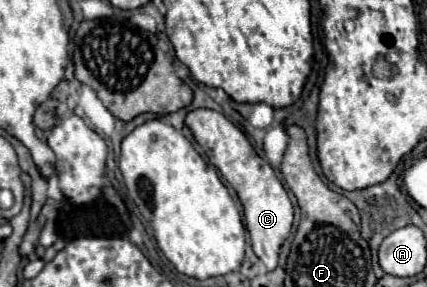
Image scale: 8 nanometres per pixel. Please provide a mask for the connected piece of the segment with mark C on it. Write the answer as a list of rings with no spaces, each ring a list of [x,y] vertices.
[[[195,109],[187,113],[185,123],[191,129],[195,141],[203,147],[211,165],[215,165],[225,177],[225,181],[237,191],[243,205],[245,227],[251,237],[253,251],[263,261],[267,271],[275,271],[279,263],[281,243],[285,243],[285,239],[289,237],[293,223],[293,205],[287,197],[285,187],[275,177],[271,165],[255,153],[245,133],[237,129],[225,115],[211,109]]]

